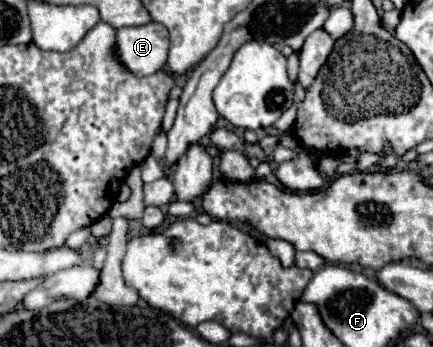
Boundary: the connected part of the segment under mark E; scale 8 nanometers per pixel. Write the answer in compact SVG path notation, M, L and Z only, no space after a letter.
M159 22L119 28L115 34L115 56L135 76L147 76L165 68L169 32Z

